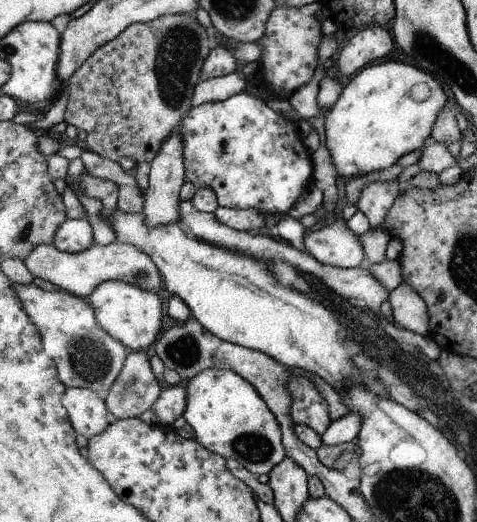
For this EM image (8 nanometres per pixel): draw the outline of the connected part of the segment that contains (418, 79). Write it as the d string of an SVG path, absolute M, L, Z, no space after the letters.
M389 60L361 69L324 117L326 147L338 171L339 187L353 176L385 169L403 155L421 149L445 103L447 96L439 81L419 66Z

